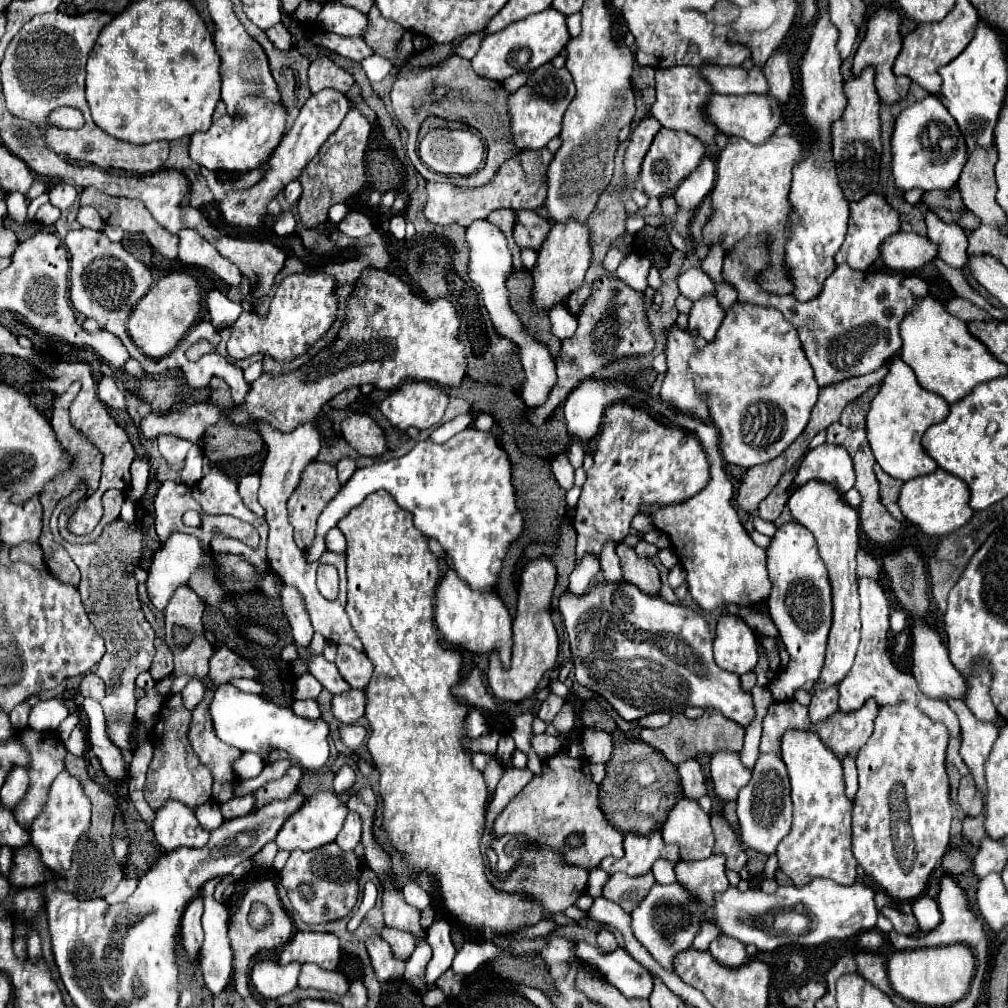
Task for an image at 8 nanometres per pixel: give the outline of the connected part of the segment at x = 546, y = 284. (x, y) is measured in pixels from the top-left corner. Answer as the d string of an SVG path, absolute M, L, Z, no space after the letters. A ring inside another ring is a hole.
M575 220L565 222L565 224L561 224L561 222L553 224L547 242L539 250L537 266L531 272L533 282L535 282L533 300L535 300L537 308L549 310L555 302L563 302L571 292L575 292L581 286L589 264L591 264L591 230L589 230L589 226L575 222Z

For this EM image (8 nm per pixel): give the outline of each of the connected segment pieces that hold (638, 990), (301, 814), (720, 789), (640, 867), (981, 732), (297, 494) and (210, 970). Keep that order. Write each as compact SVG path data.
M577 942L575 954L579 958L591 960L601 972L607 972L609 982L627 998L649 998L653 992L653 978L637 960L633 960L623 948L617 948L611 954L603 954L601 948L595 948L587 942Z
M317 792L311 794L309 798L305 798L305 806L301 806L301 810L297 810L295 814L291 814L285 820L285 826L279 830L275 842L281 850L315 850L319 846L325 846L329 842L333 842L337 838L337 834L341 832L341 826L347 818L347 806L337 798L337 794L333 792Z
M721 750L711 758L711 780L721 800L735 800L737 792L749 782L751 770L743 766L739 752Z
M655 830L653 834L627 834L625 836L625 856L623 858L605 858L601 862L601 868L607 874L625 872L629 876L641 876L651 870L655 860L667 858L677 860L679 858L679 846L677 844L665 844L661 838L661 832Z
M949 698L949 706L959 716L961 724L961 758L969 766L977 788L985 794L985 760L989 758L989 752L997 740L999 728L989 726L989 722L981 722L973 716L973 712L965 706L965 702L957 702Z
M309 462L301 476L301 486L289 498L289 522L293 524L295 544L303 550L311 546L315 538L315 524L321 510L341 488L337 470L325 462Z
M221 878L209 880L205 884L205 914L203 914L203 930L205 942L201 948L199 964L203 970L203 980L213 994L219 994L227 988L231 976L231 944L227 938L227 906L213 900L213 890Z

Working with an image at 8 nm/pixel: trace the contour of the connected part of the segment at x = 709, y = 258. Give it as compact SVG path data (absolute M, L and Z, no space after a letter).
M713 246L713 248L709 248L707 256L701 262L701 270L705 270L705 274L709 274L713 280L719 280L719 282L725 282L721 276L723 256L725 256L725 252L721 250L721 246Z

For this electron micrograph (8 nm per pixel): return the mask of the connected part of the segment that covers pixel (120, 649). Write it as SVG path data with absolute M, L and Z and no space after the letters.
M59 506L53 510L51 530L55 534L55 540L65 546L67 554L73 558L73 562L81 572L81 582L77 588L81 592L83 606L93 626L99 630L99 634L103 634L107 646L105 656L97 664L97 674L103 678L107 686L107 696L101 700L107 724L131 722L135 716L135 702L137 702L135 678L141 672L149 670L151 660L155 656L155 646L153 646L155 632L143 616L137 594L137 580L131 574L131 570L141 566L141 556L143 556L141 526L137 520L133 524L127 524L121 518L115 518L113 524L105 526L103 532L93 542L69 544L61 538L57 530L57 516L59 516Z

